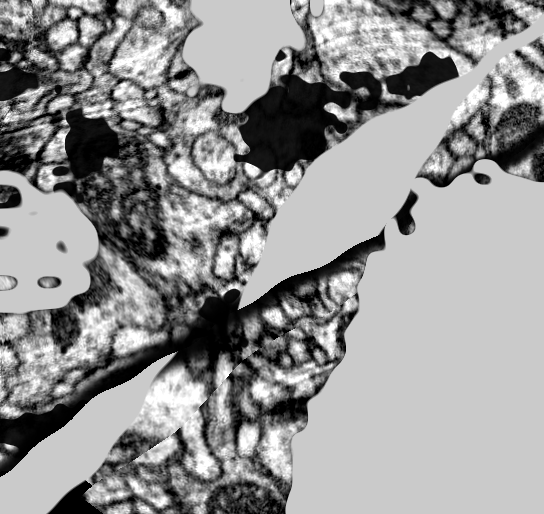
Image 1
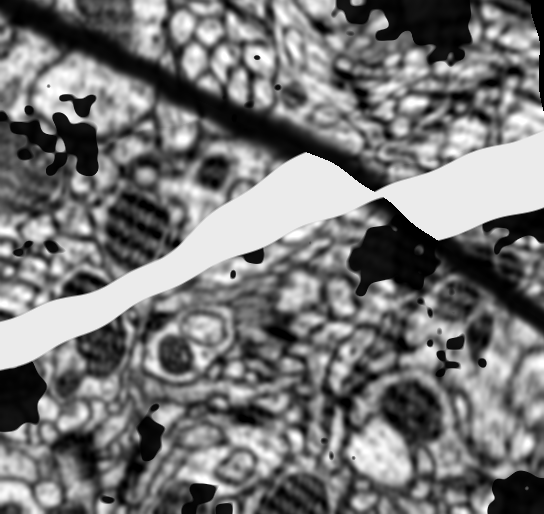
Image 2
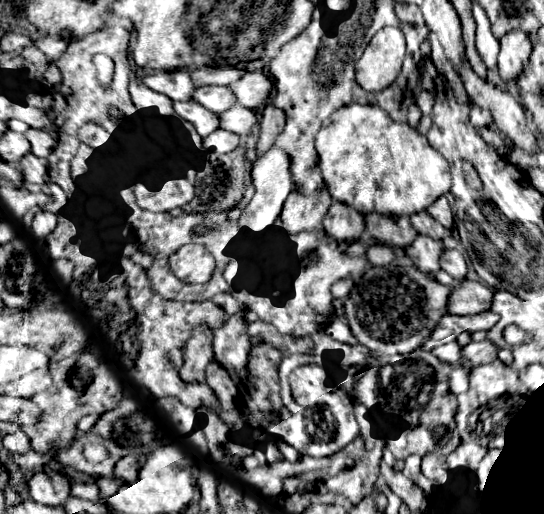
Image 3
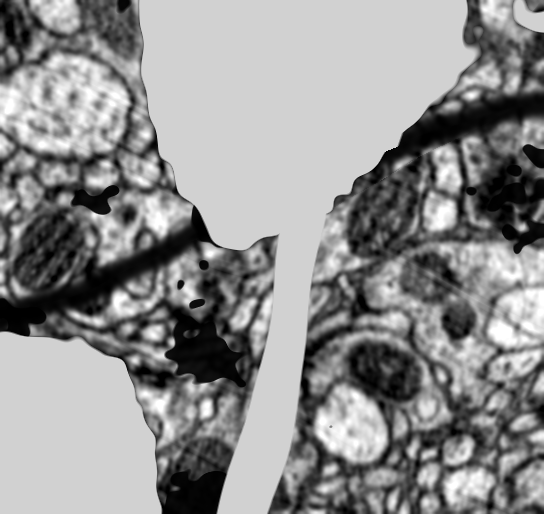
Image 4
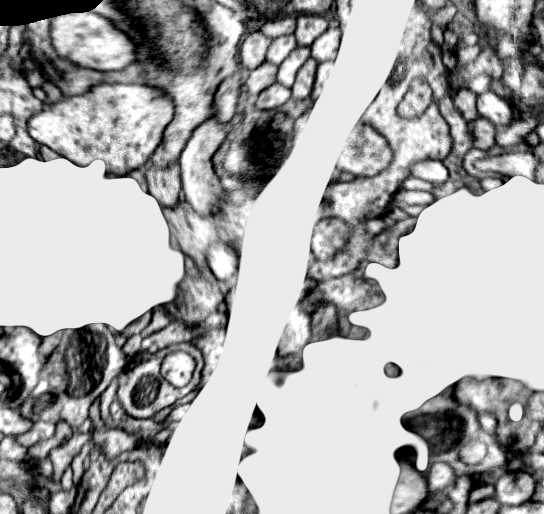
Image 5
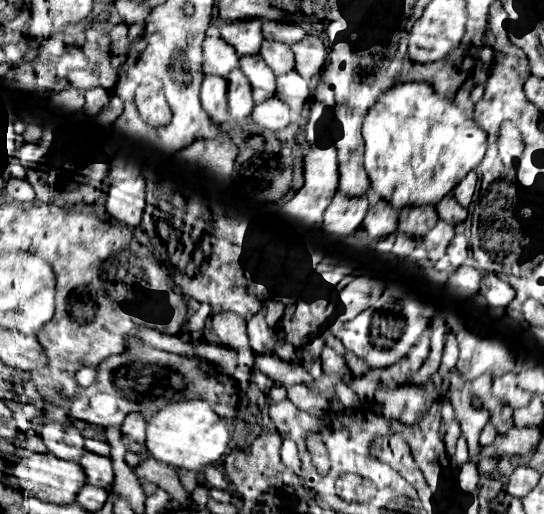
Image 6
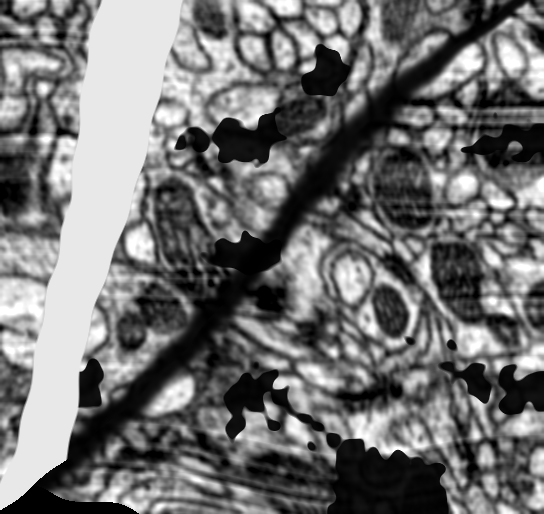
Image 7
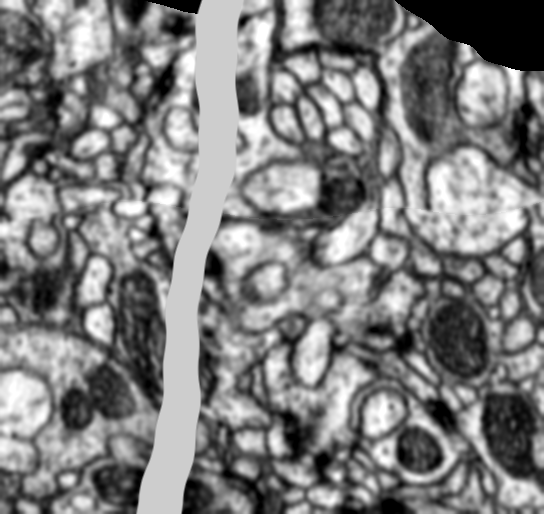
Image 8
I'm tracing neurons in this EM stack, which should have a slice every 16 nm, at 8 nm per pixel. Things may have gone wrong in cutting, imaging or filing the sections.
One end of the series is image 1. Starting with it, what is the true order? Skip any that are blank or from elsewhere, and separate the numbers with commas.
1, 2, 3, 4, 5, 6, 7, 8

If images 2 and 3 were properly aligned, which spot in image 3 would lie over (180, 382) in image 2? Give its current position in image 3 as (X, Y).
(326, 454)

